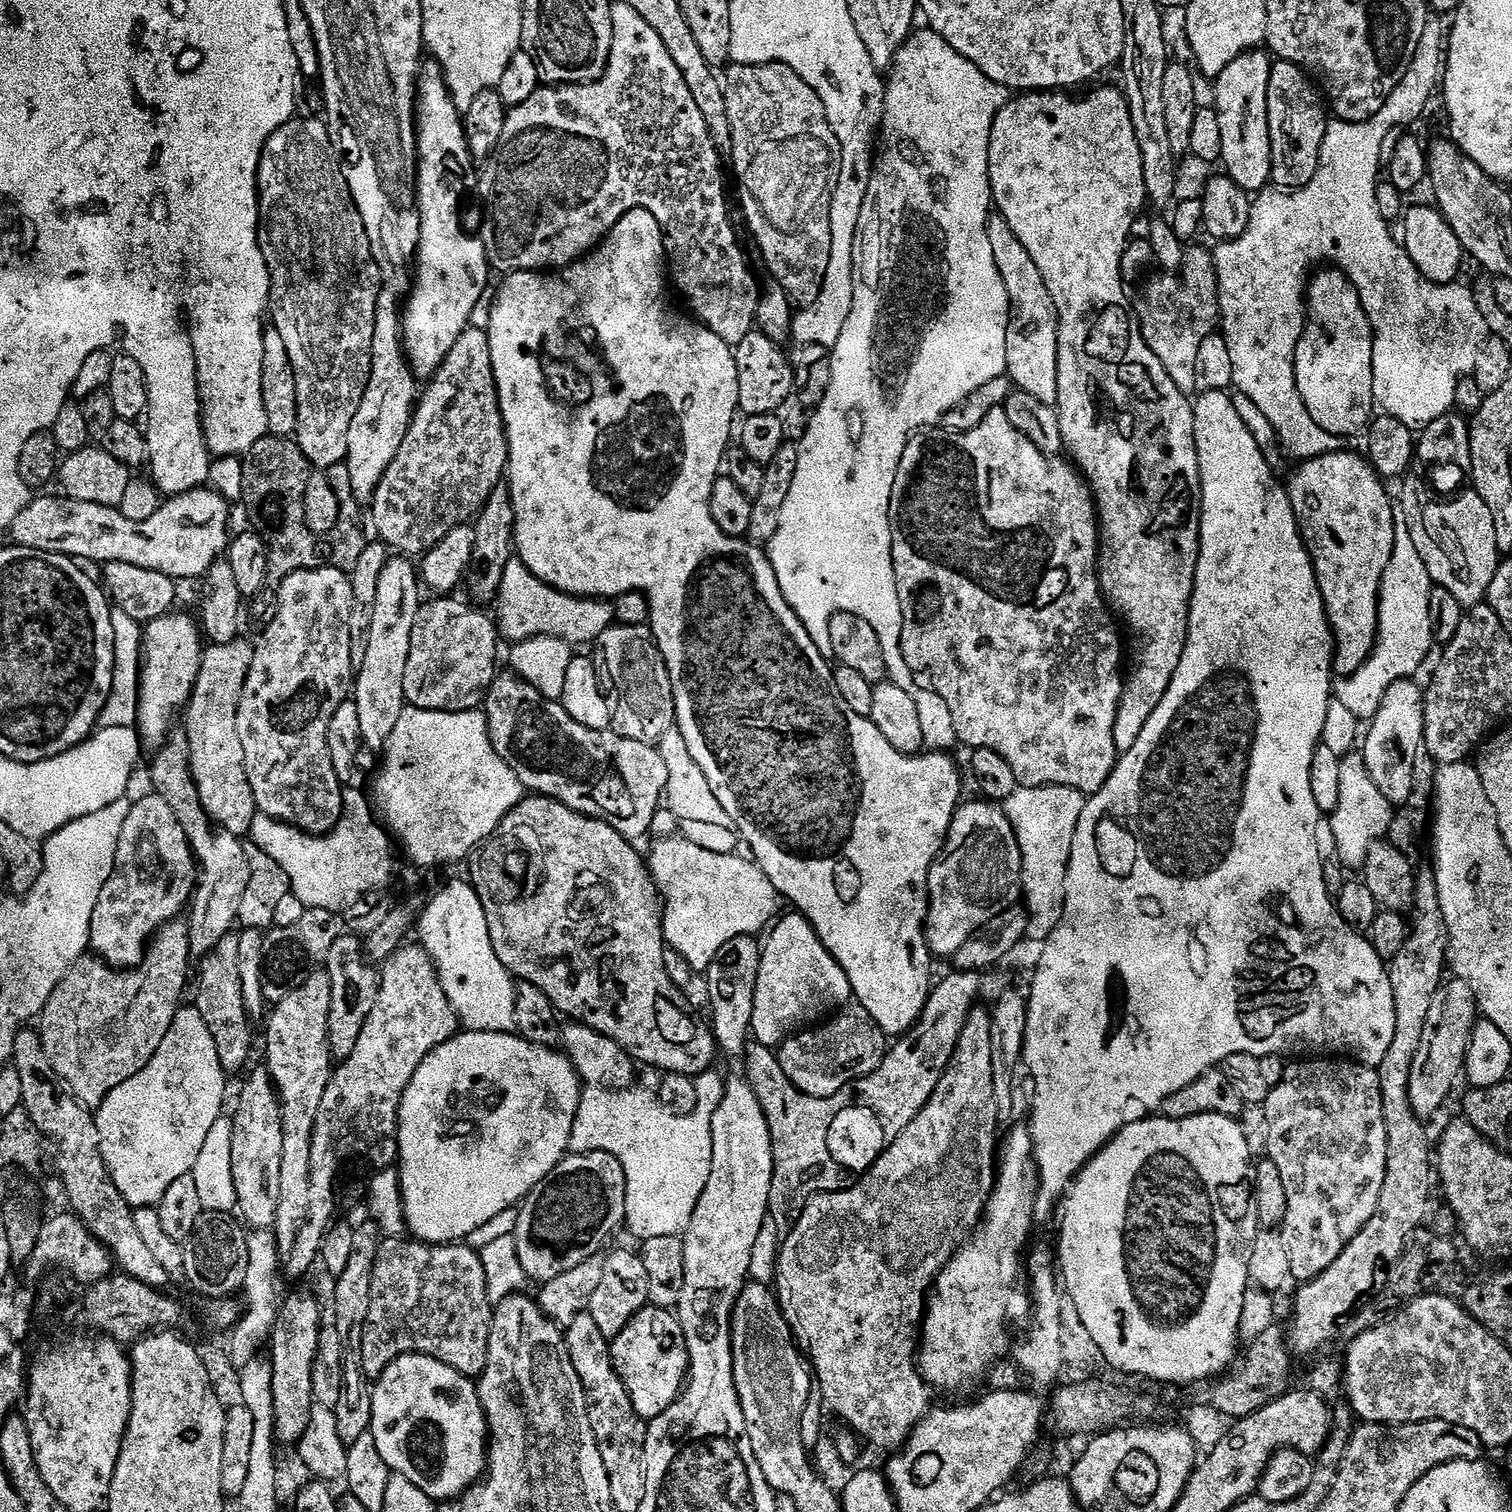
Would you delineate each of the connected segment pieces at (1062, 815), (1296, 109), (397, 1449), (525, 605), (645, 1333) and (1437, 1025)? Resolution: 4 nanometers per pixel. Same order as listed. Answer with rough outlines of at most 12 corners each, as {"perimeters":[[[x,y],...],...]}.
{"perimeters":[[[1017,787],[1002,804],[1022,854],[1026,938],[1064,913],[1085,799]],[[1270,70],[1271,183],[1312,181],[1329,123],[1308,73]],[[433,1356],[374,1381],[392,1474],[433,1502],[485,1475],[477,1381]],[[509,560],[495,605],[509,642],[599,641],[607,599],[565,596]],[[649,1306],[611,1341],[616,1373],[645,1422],[684,1391],[679,1319]],[[1441,983],[1410,1066],[1410,1102],[1434,1115],[1461,1079],[1478,1019],[1472,987]]]}

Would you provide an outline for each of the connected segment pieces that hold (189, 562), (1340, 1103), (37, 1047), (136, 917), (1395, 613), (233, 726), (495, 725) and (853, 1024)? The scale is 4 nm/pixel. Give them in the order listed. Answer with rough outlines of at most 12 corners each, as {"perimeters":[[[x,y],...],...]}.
{"perimeters":[[[211,486],[146,522],[37,495],[13,545],[130,562],[177,582],[228,551],[230,501]],[[1289,1063],[1262,1105],[1291,1279],[1325,1272],[1386,1178],[1380,1073]],[[35,1027],[11,1063],[22,1105],[60,1151],[71,1211],[123,1275],[167,1289],[102,1158],[95,1115]],[[137,799],[102,886],[91,951],[144,961],[189,907],[198,865],[174,810]],[[1392,555],[1376,645],[1334,698],[1371,722],[1394,682],[1434,649],[1432,579],[1420,556]],[[205,647],[183,728],[206,814],[241,838],[258,815],[238,706],[255,653]],[[518,675],[482,711],[532,794],[651,833],[659,747],[590,730]],[[859,1002],[789,1036],[786,1078],[827,1098],[878,1070],[889,1037]]]}

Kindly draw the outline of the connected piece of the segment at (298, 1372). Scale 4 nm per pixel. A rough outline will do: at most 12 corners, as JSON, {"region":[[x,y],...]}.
{"region":[[296,1292],[270,1339],[276,1439],[312,1419],[320,1304]]}

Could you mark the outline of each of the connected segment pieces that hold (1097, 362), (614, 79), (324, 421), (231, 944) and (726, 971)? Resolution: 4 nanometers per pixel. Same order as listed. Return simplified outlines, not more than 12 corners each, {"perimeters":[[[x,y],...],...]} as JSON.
{"perimeters":[[[1128,99],[994,118],[994,208],[1056,307],[1062,438],[1136,635],[1129,752],[1188,637],[1194,404],[1134,326]],[[650,22],[508,108],[484,249],[559,270],[645,208],[695,319],[761,289],[721,153]],[[320,118],[260,156],[299,451],[348,459],[377,255]],[[239,935],[199,961],[194,1000],[228,1074],[252,1052]],[[730,938],[708,967],[721,1053],[750,1040],[762,944]]]}

